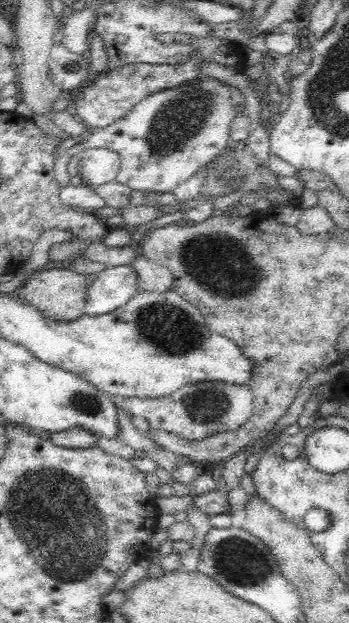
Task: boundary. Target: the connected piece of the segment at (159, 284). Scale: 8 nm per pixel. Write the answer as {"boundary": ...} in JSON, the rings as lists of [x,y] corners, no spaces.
{"boundary":[[[139,251],[130,264],[136,270],[139,290],[162,293],[171,289],[174,276],[168,268],[144,257]]]}

